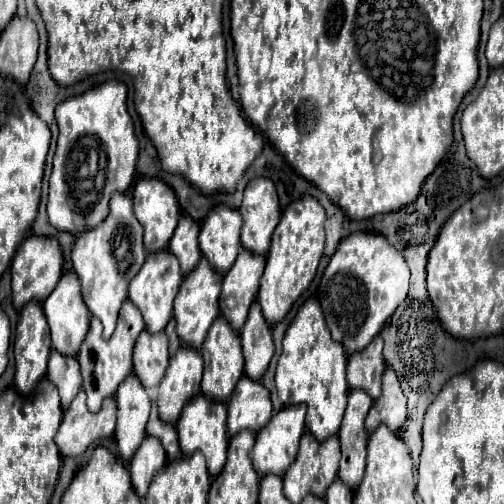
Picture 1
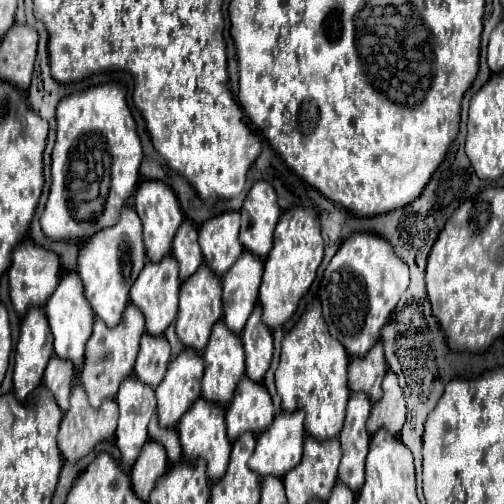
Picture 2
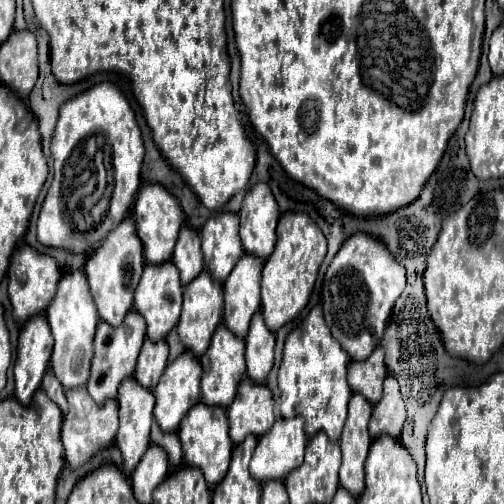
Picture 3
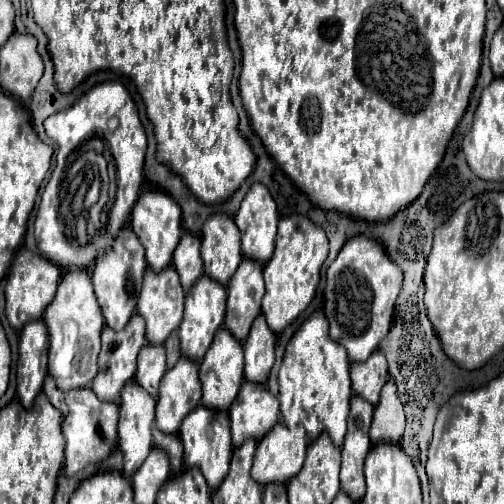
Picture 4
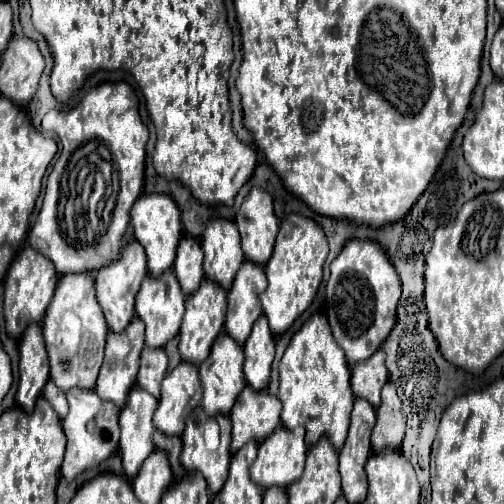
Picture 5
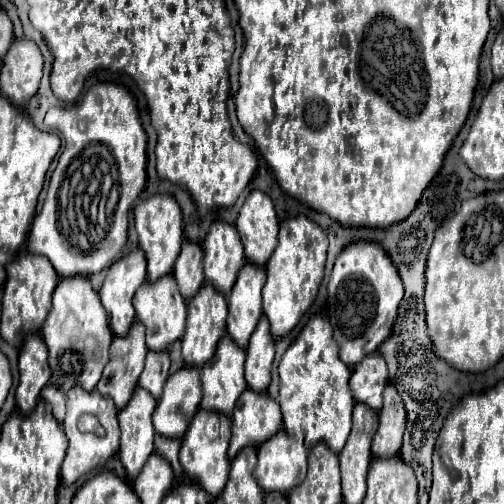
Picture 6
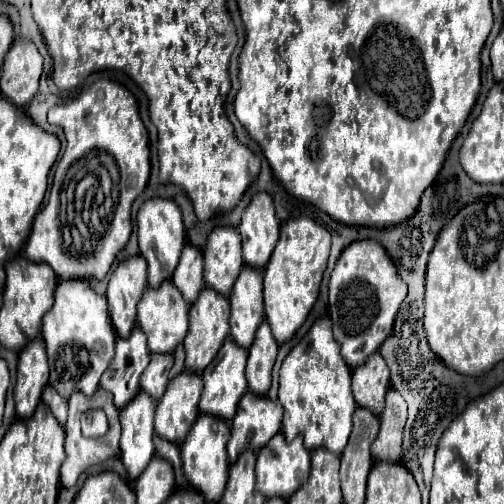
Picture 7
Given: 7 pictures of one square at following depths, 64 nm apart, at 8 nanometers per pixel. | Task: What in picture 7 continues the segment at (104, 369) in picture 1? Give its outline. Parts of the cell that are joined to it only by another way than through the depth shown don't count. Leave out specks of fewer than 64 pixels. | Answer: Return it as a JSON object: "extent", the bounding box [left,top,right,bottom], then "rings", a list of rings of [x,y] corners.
{"extent":[100,326,150,408],"rings":[[[136,326],[130,338],[116,340],[116,354],[108,372],[100,378],[100,388],[114,396],[116,408],[124,408],[136,392],[140,390],[140,374],[148,366],[150,350],[146,346],[146,336],[140,326]]]}

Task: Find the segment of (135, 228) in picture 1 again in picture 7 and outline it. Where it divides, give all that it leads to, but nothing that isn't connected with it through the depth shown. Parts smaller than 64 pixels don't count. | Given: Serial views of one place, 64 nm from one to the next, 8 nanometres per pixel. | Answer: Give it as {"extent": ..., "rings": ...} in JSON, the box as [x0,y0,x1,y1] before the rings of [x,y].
{"extent":[106,254,146,338],"rings":[[[140,254],[118,262],[106,288],[108,310],[118,338],[130,336],[136,324],[136,302],[146,286],[146,260]]]}

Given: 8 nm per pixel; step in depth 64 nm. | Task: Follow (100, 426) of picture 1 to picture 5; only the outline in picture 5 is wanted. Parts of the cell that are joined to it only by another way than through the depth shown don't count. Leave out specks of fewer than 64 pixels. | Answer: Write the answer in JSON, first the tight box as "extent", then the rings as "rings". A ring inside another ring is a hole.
{"extent":[60,388,120,480],"rings":[[[72,388],[72,390],[66,392],[66,398],[68,398],[68,404],[70,404],[70,412],[62,420],[62,428],[64,428],[64,434],[68,438],[68,446],[66,446],[66,456],[64,456],[64,464],[62,464],[60,472],[66,480],[74,480],[80,472],[98,466],[110,454],[116,452],[118,436],[120,436],[120,430],[118,430],[120,408],[112,402],[100,400],[94,390]],[[88,422],[94,422],[96,428],[88,430]]]}

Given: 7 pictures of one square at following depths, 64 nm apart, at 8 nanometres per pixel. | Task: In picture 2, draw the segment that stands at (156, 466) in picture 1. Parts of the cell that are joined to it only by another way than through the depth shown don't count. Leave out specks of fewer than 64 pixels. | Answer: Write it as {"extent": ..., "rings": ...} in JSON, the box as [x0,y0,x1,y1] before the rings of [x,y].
{"extent":[130,440,168,502],"rings":[[[148,440],[148,444],[144,444],[130,472],[132,488],[140,500],[144,502],[148,500],[148,494],[154,488],[154,482],[166,472],[166,468],[168,468],[168,460],[166,460],[164,446],[154,440]]]}

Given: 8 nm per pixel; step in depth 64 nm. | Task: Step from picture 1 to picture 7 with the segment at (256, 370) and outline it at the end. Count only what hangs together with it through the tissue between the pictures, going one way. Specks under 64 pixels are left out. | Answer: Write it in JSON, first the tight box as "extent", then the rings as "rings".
{"extent":[246,320,278,396],"rings":[[[264,320],[256,332],[252,346],[248,348],[248,364],[246,364],[246,378],[250,392],[264,396],[270,388],[272,366],[276,360],[278,344],[270,334],[270,326]]]}

